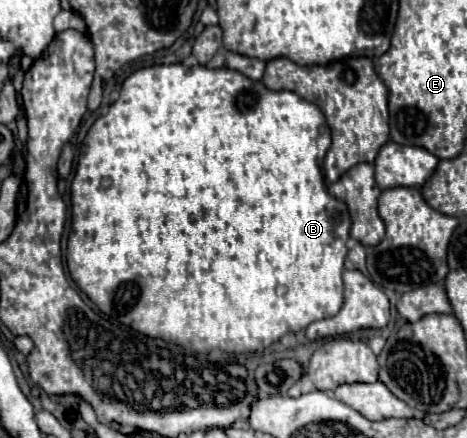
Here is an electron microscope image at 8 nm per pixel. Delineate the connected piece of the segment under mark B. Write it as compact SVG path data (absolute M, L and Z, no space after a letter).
M180 63L138 69L122 83L120 97L110 105L108 115L100 117L84 139L84 149L78 157L70 189L72 231L68 235L68 271L100 311L118 317L124 325L148 337L182 343L184 349L192 347L196 353L220 349L222 363L226 362L227 353L230 362L245 366L253 376L260 365L274 363L285 352L299 364L308 366L313 352L324 340L301 343L294 333L304 331L302 329L314 321L334 317L340 311L344 299L342 271L348 253L346 239L350 237L348 209L328 193L322 175L322 161L328 147L330 127L326 125L322 111L292 91L270 91L262 83L252 83L248 77L230 69L208 69L202 65L186 67Z

